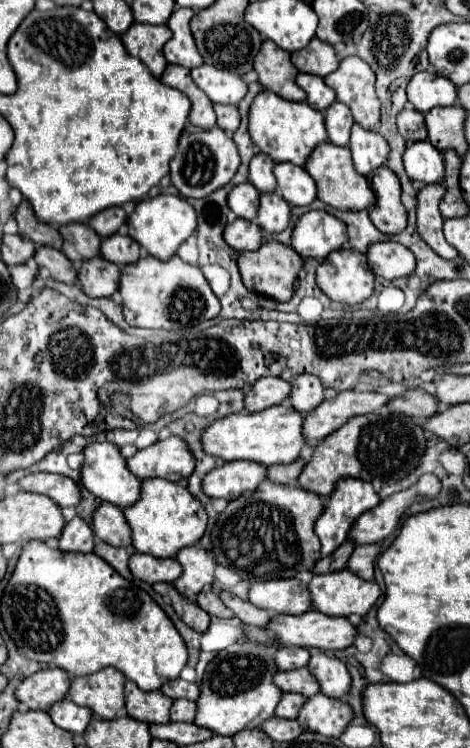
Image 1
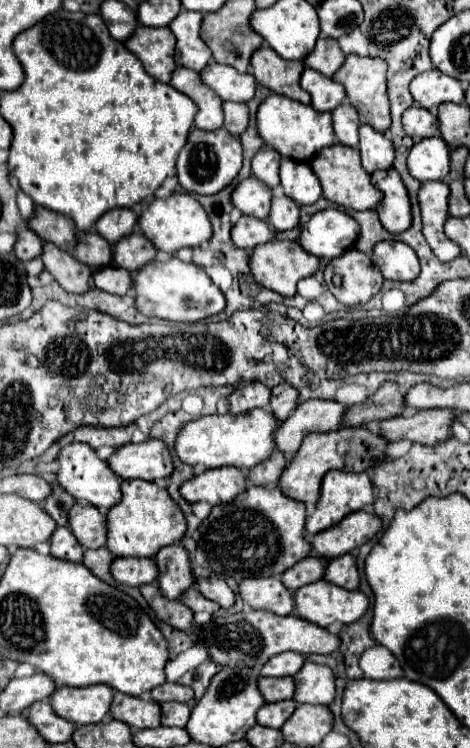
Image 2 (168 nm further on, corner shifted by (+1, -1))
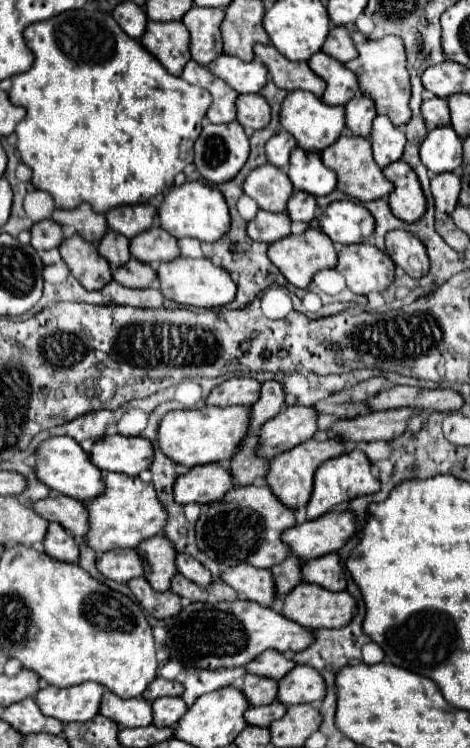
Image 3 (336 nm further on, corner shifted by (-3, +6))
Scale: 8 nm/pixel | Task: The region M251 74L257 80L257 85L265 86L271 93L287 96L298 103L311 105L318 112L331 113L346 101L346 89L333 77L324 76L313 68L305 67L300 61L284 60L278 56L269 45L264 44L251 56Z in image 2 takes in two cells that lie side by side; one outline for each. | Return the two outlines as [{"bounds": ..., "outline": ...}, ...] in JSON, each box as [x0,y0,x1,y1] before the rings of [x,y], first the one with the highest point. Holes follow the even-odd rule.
[{"bounds":[250,44,311,105],"outline":[[[264,44],[252,53],[250,68],[257,85],[265,86],[271,93],[311,105],[311,96],[300,85],[305,68],[303,62],[284,60],[269,45]]]},{"bounds":[300,68,347,113],"outline":[[[304,68],[300,85],[311,96],[311,106],[318,112],[331,113],[347,99],[342,84],[313,68]]]}]

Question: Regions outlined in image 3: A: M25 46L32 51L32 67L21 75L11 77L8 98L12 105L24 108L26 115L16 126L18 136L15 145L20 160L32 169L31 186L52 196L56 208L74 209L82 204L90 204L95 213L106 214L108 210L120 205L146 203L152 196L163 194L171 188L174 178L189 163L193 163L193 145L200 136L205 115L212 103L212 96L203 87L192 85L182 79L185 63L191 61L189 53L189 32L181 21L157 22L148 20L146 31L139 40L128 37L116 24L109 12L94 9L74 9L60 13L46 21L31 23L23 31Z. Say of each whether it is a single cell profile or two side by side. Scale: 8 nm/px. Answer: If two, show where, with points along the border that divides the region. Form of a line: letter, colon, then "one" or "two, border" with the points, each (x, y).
A: two, border (139, 39), (139, 42), (171, 74), (180, 76)

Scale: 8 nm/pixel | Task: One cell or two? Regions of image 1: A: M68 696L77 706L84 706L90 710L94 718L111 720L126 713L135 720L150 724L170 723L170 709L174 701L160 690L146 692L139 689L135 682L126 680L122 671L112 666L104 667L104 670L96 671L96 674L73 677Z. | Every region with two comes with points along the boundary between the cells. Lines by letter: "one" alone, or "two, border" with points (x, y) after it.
A: two, border (126, 680), (123, 685), (125, 712)

